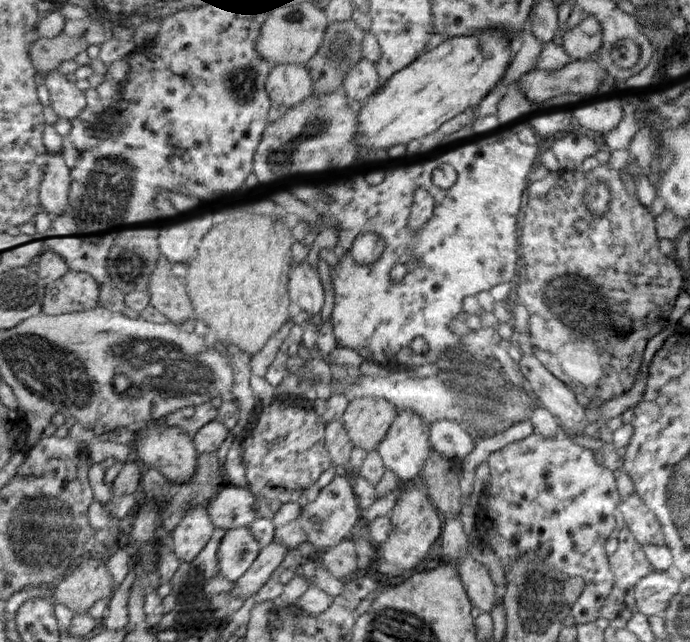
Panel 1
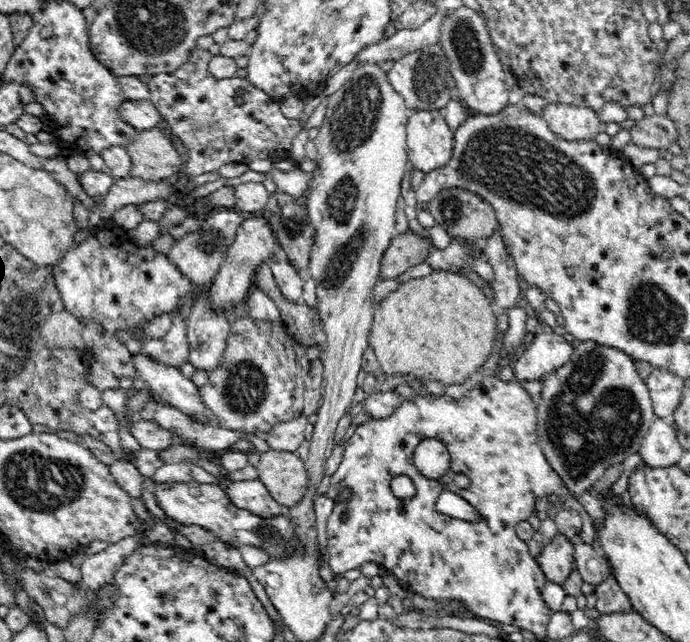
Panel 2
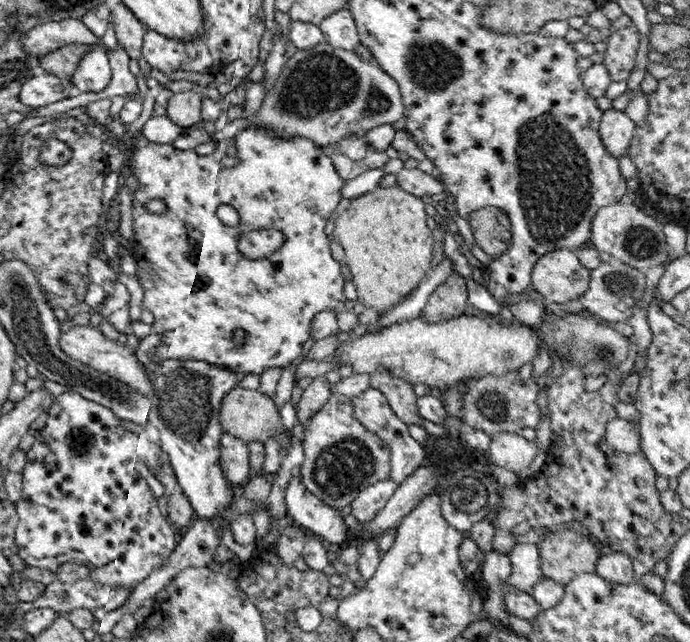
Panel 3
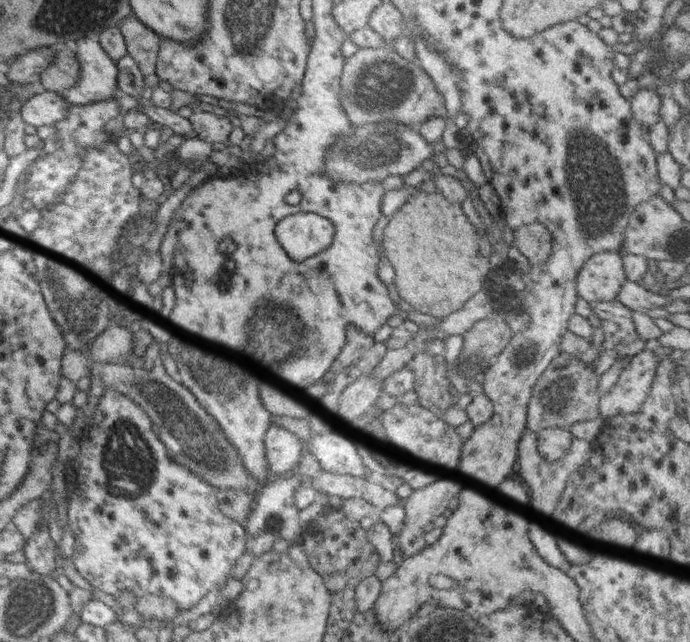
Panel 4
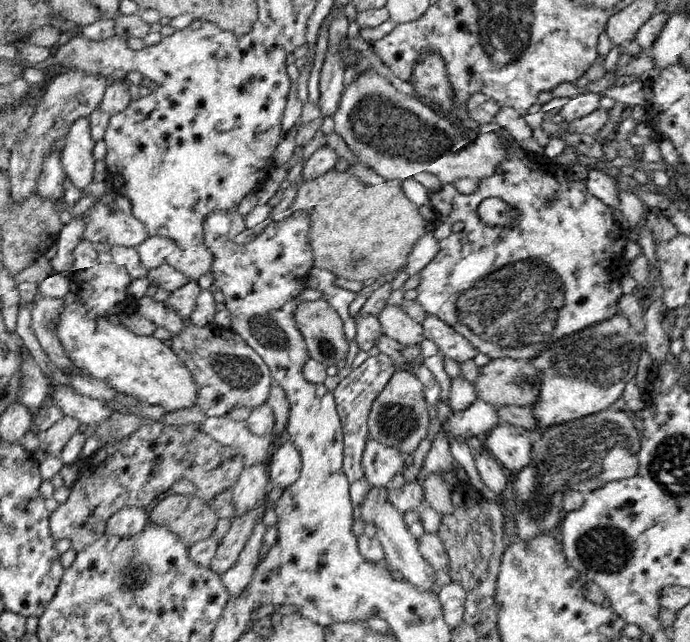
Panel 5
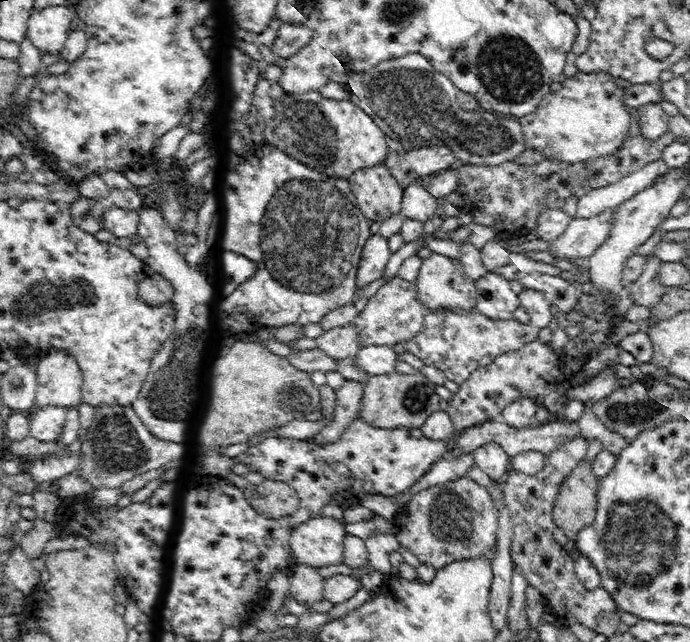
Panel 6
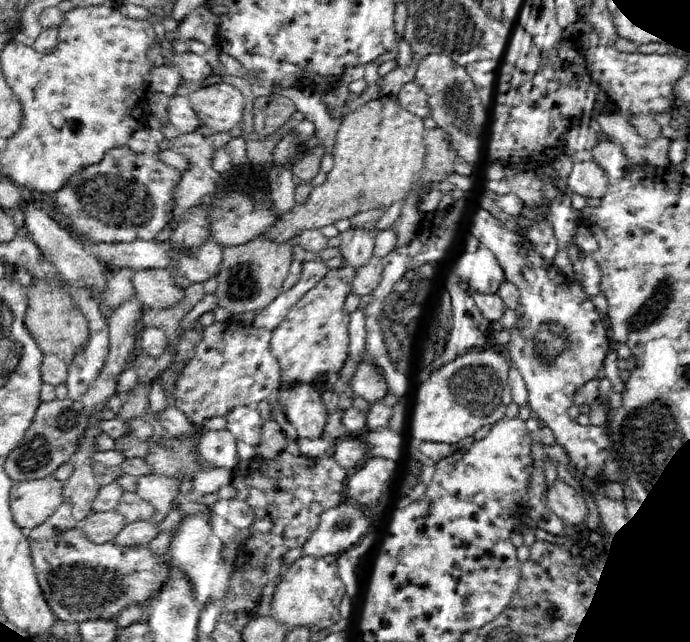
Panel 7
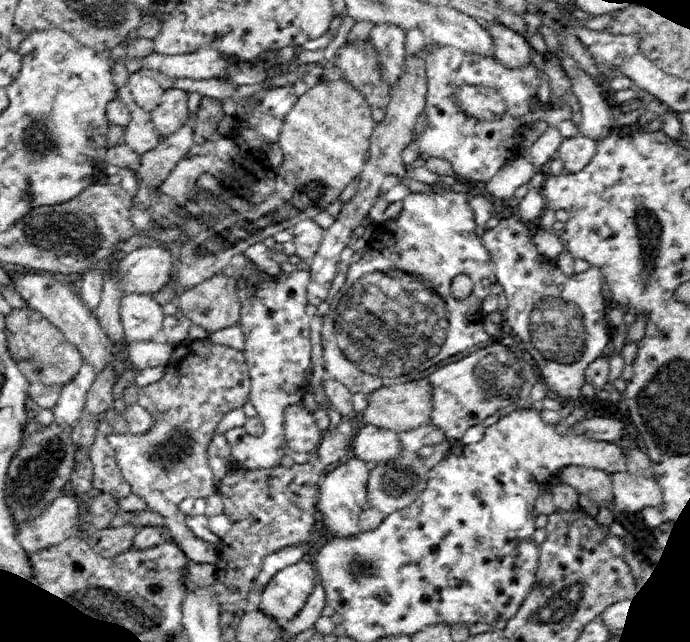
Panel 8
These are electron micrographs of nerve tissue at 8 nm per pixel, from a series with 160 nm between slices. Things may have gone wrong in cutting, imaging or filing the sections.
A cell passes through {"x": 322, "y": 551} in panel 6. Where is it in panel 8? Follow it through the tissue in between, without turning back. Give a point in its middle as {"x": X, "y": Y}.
{"x": 171, "y": 116}

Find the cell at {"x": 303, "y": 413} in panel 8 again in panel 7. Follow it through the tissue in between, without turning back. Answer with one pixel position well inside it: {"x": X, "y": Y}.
{"x": 300, "y": 403}

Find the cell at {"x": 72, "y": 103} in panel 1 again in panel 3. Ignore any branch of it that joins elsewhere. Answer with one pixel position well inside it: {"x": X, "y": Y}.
{"x": 620, "y": 57}

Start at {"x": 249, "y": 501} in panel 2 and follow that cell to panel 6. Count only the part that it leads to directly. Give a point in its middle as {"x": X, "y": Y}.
{"x": 426, "y": 160}

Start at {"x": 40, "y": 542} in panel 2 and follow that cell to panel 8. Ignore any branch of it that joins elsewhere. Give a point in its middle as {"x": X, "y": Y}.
{"x": 283, "y": 597}

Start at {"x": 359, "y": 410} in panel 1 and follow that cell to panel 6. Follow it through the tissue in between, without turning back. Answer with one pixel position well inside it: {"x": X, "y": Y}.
{"x": 376, "y": 194}

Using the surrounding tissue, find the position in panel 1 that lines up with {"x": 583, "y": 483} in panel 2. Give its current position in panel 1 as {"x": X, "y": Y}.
{"x": 385, "y": 146}

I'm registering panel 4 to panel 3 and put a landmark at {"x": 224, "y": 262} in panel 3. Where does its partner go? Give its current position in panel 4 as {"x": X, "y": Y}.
{"x": 266, "y": 252}

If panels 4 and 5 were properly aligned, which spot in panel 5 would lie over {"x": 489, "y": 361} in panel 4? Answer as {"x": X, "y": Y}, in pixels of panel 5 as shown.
{"x": 311, "y": 332}

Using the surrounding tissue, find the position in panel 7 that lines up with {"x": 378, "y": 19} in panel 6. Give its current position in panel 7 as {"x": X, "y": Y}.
{"x": 466, "y": 513}

